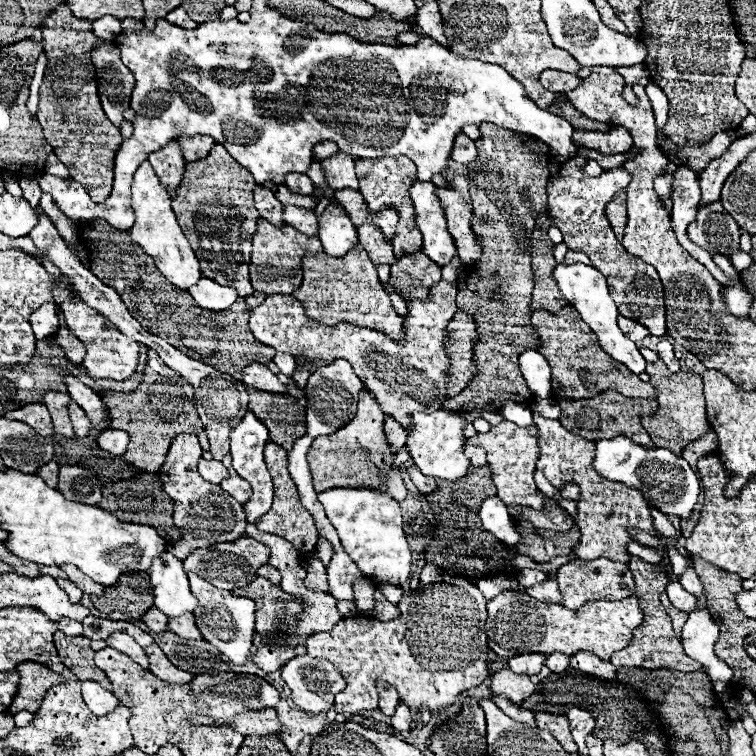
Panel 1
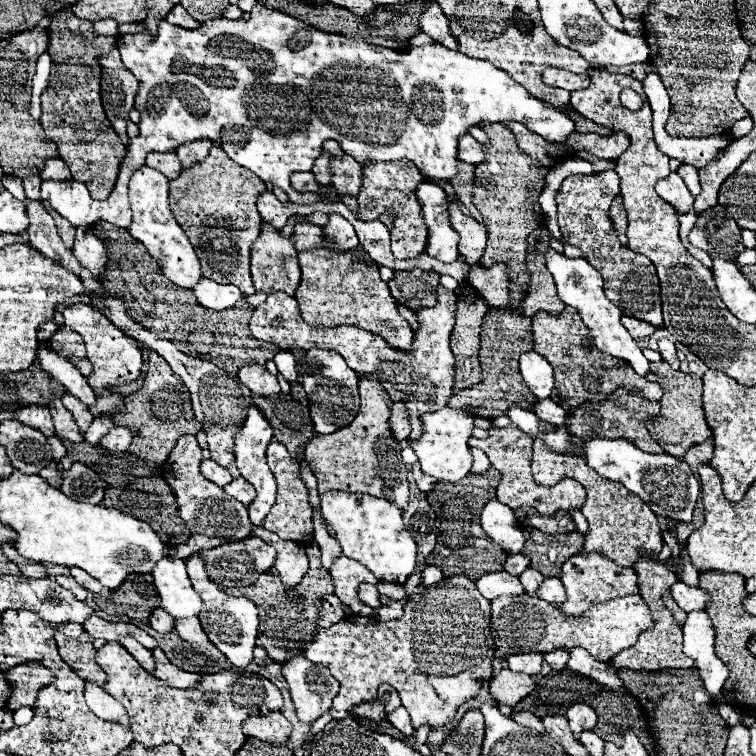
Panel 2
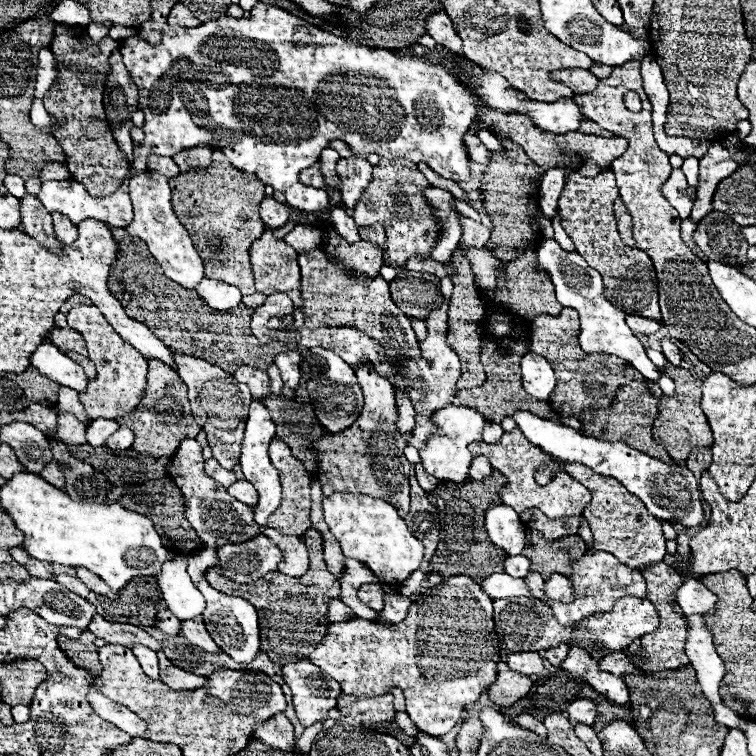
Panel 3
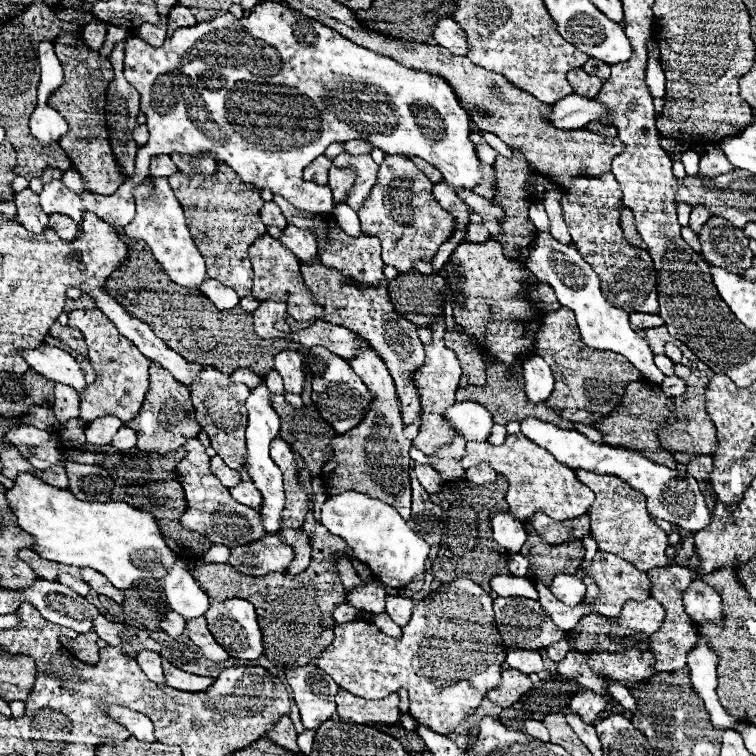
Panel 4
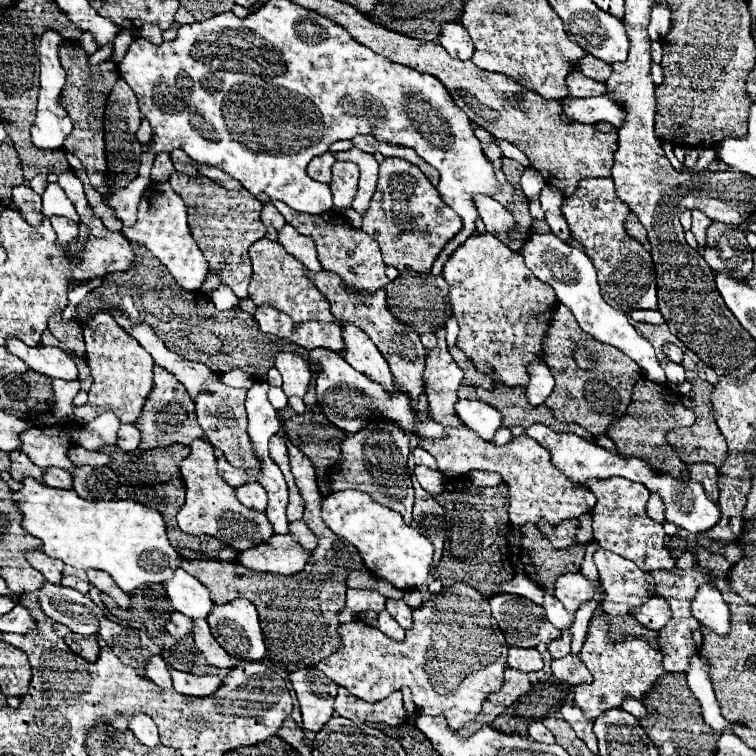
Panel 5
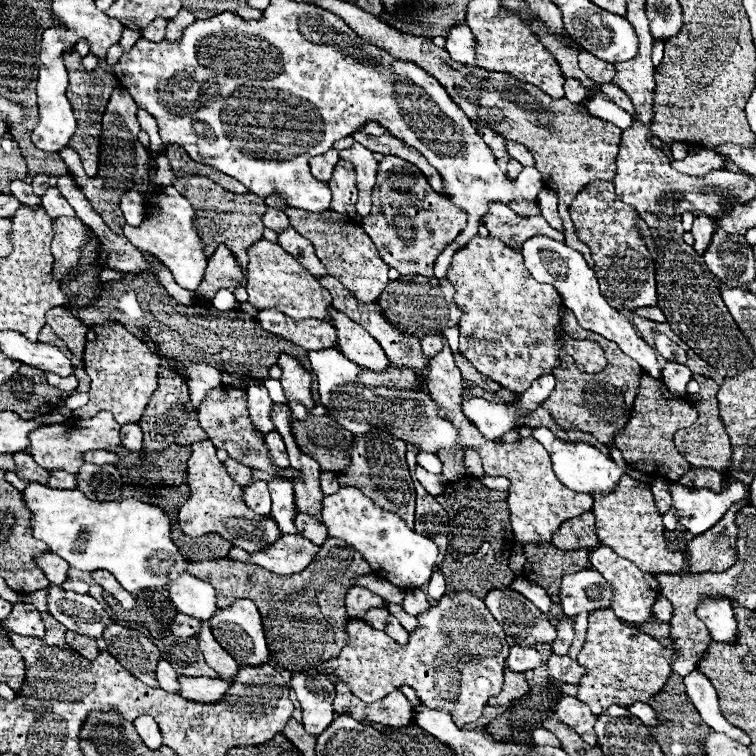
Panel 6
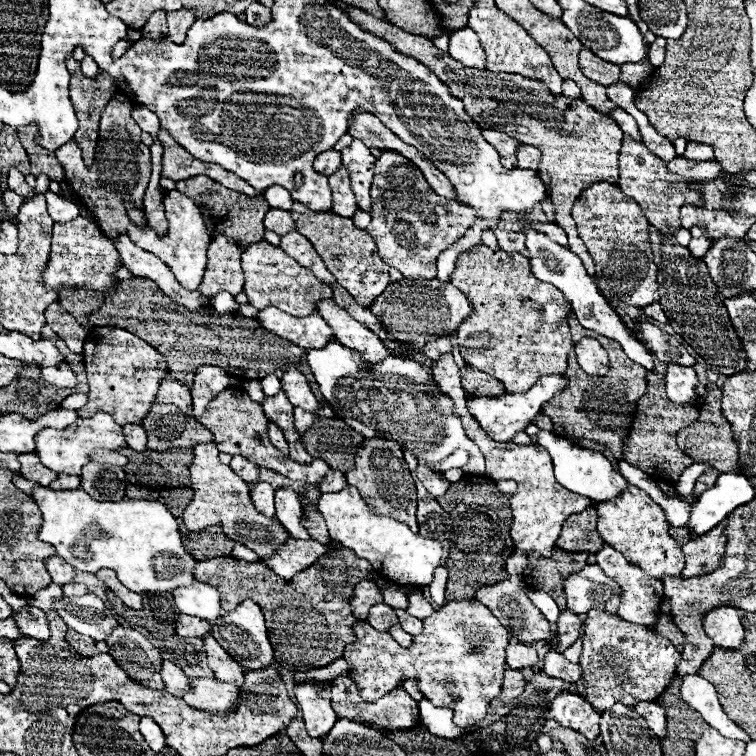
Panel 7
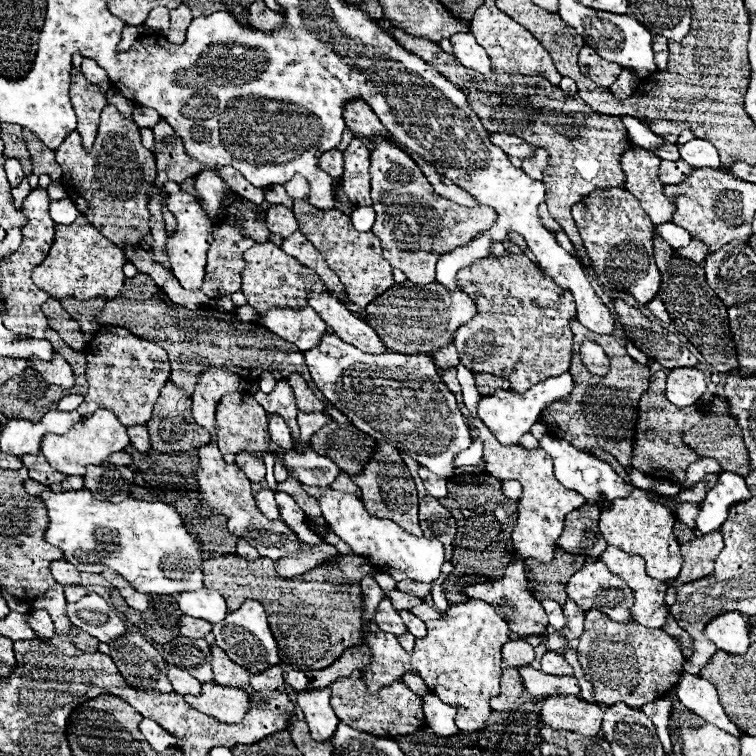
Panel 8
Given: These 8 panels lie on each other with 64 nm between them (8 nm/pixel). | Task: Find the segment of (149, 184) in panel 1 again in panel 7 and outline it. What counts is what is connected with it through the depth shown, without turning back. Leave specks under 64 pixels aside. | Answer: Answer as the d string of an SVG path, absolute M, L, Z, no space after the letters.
M178 190L166 192L164 194L164 210L166 210L166 218L168 218L168 230L166 236L158 238L156 232L152 228L138 228L132 226L128 228L128 236L132 238L132 242L152 254L156 254L158 258L162 258L170 270L174 272L176 280L186 288L186 290L198 290L204 270L206 270L206 248L210 244L210 236L208 236L208 228L206 222L200 214L200 208L184 194L180 194Z

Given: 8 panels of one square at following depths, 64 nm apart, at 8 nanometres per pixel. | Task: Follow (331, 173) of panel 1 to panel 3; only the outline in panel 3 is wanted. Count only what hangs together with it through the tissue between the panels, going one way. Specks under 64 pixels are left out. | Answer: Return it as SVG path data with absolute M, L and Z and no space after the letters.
M340 158L336 162L336 170L342 180L342 204L350 210L356 208L362 192L372 182L374 166L366 158Z

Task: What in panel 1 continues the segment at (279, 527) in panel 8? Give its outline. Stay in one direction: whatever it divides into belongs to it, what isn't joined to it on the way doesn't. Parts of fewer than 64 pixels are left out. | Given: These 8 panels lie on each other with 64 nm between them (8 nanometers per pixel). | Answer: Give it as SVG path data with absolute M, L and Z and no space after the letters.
M180 434L174 438L166 462L160 468L160 480L164 484L164 490L174 500L174 522L178 528L184 528L182 540L168 548L168 552L172 552L180 560L184 560L196 548L242 538L244 528L248 524L244 506L232 500L232 496L228 496L228 492L224 492L218 484L208 484L198 474L196 464L200 458L202 448L198 444L198 438L194 434Z

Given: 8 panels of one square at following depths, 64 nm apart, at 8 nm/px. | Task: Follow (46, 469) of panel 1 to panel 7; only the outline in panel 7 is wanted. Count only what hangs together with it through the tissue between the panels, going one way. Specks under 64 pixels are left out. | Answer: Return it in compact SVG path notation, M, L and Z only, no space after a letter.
M60 474L58 480L54 480L50 484L52 490L76 490L80 488L80 476L74 476L74 474Z

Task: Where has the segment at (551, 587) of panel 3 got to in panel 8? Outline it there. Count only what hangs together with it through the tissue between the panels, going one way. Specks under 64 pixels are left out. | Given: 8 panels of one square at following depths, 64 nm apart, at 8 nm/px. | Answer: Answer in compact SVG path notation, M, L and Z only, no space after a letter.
M604 562L584 564L566 584L568 596L584 610L600 608L616 622L632 622L632 590Z

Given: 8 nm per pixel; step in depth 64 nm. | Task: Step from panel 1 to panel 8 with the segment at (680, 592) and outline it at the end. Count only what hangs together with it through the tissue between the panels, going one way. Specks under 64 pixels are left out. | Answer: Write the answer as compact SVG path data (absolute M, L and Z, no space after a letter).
M726 612L704 628L704 634L708 636L708 640L712 640L718 646L718 650L728 652L732 656L748 652L748 646L750 646L748 632L750 630L748 630L746 618L738 612Z

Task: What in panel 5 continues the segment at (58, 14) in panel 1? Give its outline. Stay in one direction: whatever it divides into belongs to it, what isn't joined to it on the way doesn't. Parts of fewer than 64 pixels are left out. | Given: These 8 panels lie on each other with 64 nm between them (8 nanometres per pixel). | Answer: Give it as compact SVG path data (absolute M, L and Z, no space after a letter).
M66 40L60 46L60 62L66 70L66 86L64 86L60 104L66 106L74 122L74 132L64 142L64 150L80 158L92 186L100 188L100 192L108 192L108 186L104 182L104 172L108 168L106 156L104 156L104 108L106 108L106 100L112 86L118 82L116 66L110 60L96 66L88 66L88 56L82 52L78 40Z

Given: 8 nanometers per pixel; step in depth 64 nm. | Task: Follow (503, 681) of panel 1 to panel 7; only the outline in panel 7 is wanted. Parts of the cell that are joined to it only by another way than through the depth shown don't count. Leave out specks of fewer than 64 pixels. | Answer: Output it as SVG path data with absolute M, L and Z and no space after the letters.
M506 670L504 672L504 682L502 682L502 694L498 698L494 698L490 702L492 708L500 706L500 704L508 704L512 700L516 700L522 692L524 692L524 686L526 686L526 680L522 676L520 670Z

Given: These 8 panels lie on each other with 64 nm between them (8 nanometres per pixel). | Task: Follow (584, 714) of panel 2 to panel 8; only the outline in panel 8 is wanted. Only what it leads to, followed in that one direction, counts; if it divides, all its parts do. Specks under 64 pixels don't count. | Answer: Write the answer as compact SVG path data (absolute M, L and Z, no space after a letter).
M596 608L588 610L584 634L578 638L578 662L588 682L596 692L596 702L612 706L624 702L630 708L640 708L652 700L666 696L676 688L684 674L684 654L678 640L666 632L644 628L642 624L620 624L610 620Z

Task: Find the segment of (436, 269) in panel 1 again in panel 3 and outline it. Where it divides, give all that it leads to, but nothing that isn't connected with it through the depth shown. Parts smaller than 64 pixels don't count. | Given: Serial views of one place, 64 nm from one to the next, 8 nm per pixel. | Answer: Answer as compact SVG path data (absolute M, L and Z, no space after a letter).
M400 270L396 274L396 278L390 282L390 294L394 304L414 320L426 320L426 316L432 310L438 310L444 300L440 292L440 278L410 270Z

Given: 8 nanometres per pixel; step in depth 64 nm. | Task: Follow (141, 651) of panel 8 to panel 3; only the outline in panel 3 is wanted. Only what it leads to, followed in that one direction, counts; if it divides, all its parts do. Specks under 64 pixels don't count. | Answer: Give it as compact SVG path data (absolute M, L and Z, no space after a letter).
M96 614L88 626L88 630L96 636L106 640L108 644L120 644L126 648L132 648L136 644L148 646L150 650L160 650L160 644L142 628L132 626L132 624L118 624L118 622L108 622L100 614Z

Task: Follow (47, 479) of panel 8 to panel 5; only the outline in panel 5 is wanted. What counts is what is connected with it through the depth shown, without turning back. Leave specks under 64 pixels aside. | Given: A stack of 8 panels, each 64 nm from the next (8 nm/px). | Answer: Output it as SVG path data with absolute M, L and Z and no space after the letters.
M10 452L10 458L12 458L12 468L8 470L12 474L14 480L24 480L24 478L34 478L38 482L42 482L42 476L44 476L44 470L36 464L30 462L30 458L22 452Z

